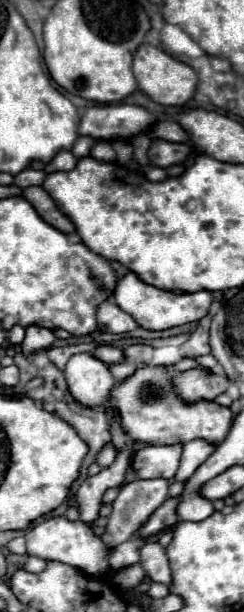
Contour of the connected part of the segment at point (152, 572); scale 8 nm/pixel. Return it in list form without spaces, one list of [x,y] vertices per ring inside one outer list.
[[[148,542],[140,552],[140,565],[144,572],[154,580],[166,586],[172,586],[172,572],[166,558],[166,552],[158,542]]]

